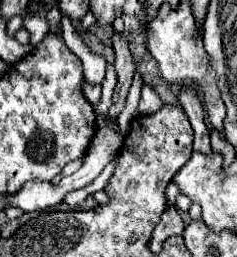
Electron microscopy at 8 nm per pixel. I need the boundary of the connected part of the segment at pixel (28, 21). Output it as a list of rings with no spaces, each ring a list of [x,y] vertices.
[[[27,17],[23,19],[23,28],[29,32],[29,45],[35,47],[47,33],[49,33],[49,21],[45,17]]]

